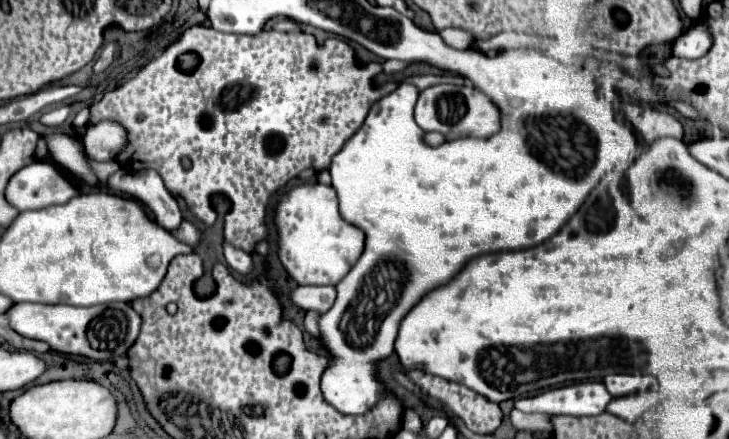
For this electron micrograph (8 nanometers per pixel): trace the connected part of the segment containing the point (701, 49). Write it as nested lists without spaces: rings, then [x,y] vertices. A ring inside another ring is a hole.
[[[702,18],[684,34],[680,34],[676,40],[672,40],[672,56],[696,60],[702,54],[706,54],[710,46],[712,46],[712,34],[708,32],[706,18]]]

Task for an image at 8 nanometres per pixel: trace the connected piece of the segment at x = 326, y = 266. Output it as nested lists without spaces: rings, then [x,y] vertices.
[[[302,184],[290,190],[276,208],[276,226],[280,234],[280,262],[302,286],[338,284],[364,250],[364,232],[340,216],[338,196],[332,186]]]

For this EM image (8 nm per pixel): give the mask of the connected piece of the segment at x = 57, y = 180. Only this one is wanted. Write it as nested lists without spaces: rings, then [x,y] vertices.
[[[36,162],[22,168],[6,186],[6,200],[20,212],[66,204],[78,194],[78,188],[52,162]]]

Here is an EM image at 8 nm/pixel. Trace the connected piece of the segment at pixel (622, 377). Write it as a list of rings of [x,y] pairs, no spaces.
[[[612,374],[604,378],[604,384],[612,396],[626,396],[648,390],[652,382],[654,378],[648,374]]]

